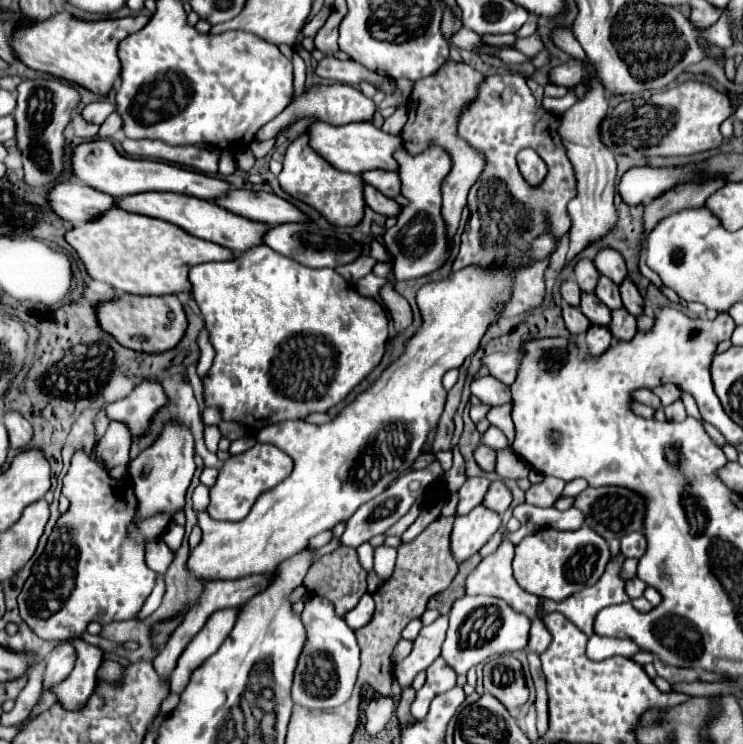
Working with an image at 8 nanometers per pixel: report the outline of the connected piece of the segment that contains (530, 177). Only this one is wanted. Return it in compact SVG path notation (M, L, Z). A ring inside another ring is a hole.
M523 150L517 154L517 164L519 164L519 170L523 174L523 178L529 182L529 186L537 186L541 184L541 176L535 178L535 152L529 152L529 150Z

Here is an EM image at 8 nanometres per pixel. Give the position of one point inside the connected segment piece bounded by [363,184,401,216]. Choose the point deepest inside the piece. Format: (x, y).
(373, 198)

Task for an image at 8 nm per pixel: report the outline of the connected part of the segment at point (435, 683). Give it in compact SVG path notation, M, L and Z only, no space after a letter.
M441 656L425 672L427 672L427 680L425 680L423 688L415 694L415 700L413 700L411 705L411 714L413 714L413 718L417 722L421 722L427 716L431 700L437 694L447 692L449 688L453 688L455 686L455 678L457 678L455 670Z

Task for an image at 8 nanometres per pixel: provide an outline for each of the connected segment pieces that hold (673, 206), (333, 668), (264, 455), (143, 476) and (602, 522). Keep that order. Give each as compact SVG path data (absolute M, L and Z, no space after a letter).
M709 178L709 182L701 182L701 186L677 186L677 190L669 190L669 194L661 194L661 198L655 198L655 202L645 204L645 230L651 232L655 224L669 216L671 212L677 212L681 208L695 208L703 206L705 200L717 192L727 182L721 182L721 178Z
M309 596L305 600L301 620L307 630L307 642L295 670L291 698L295 704L311 710L337 708L349 700L359 672L359 644L355 632L335 614L333 604L321 596Z
M255 444L251 450L239 456L231 456L229 460L225 460L223 468L219 470L217 482L211 486L211 502L207 508L211 518L224 521L243 520L255 504L257 496L283 482L291 474L291 468L291 458L273 444Z
M181 422L163 424L159 438L149 448L145 448L135 460L131 460L127 468L135 488L135 496L139 500L139 518L147 518L157 512L173 514L175 510L181 510L185 506L185 490L195 472L191 430Z
M603 486L603 488L587 488L583 490L575 502L575 508L579 508L585 516L585 524L601 534L605 540L621 538L631 532L639 532L643 528L643 514L645 514L645 502L639 494L627 490L627 488L617 488L617 486Z

